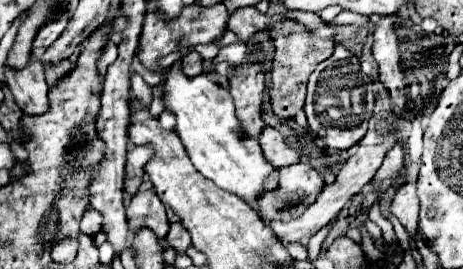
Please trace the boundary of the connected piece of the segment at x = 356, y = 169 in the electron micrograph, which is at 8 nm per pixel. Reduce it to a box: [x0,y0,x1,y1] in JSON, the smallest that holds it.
[262,134,394,246]

